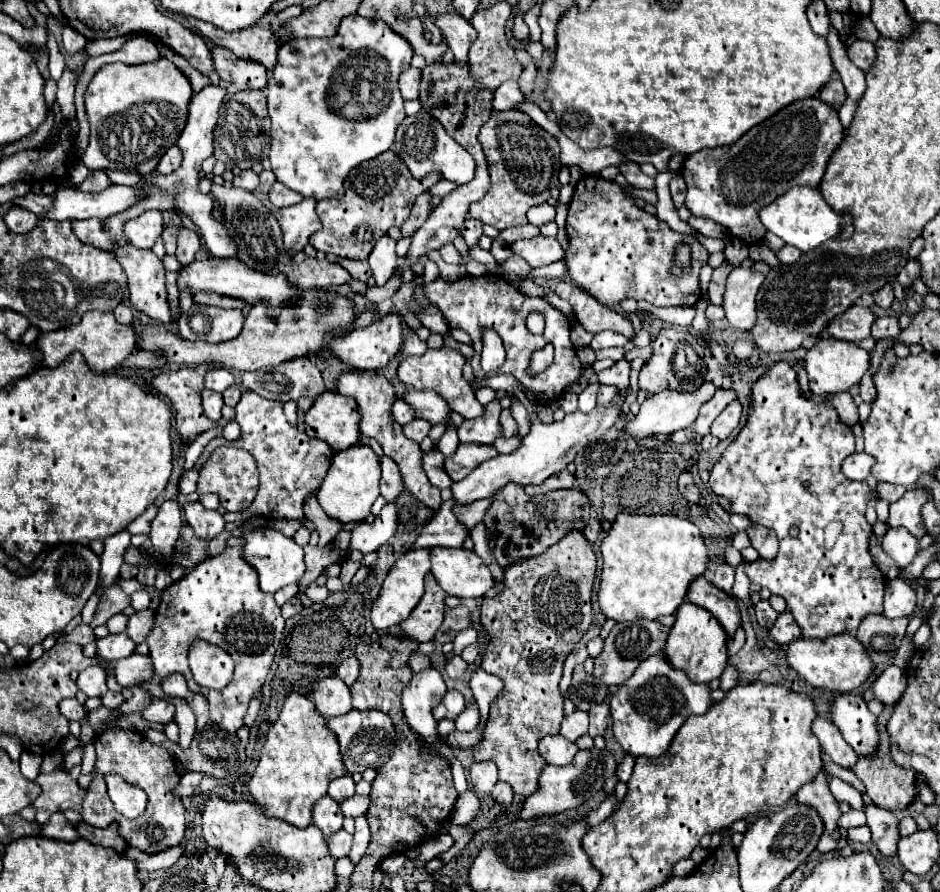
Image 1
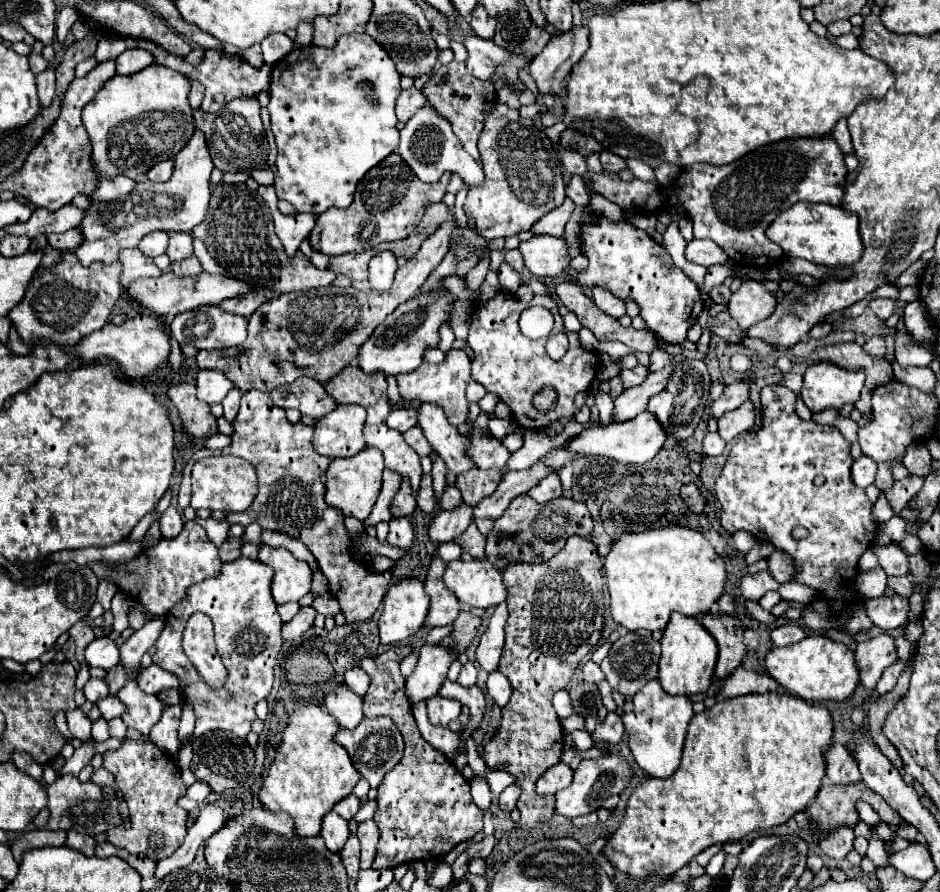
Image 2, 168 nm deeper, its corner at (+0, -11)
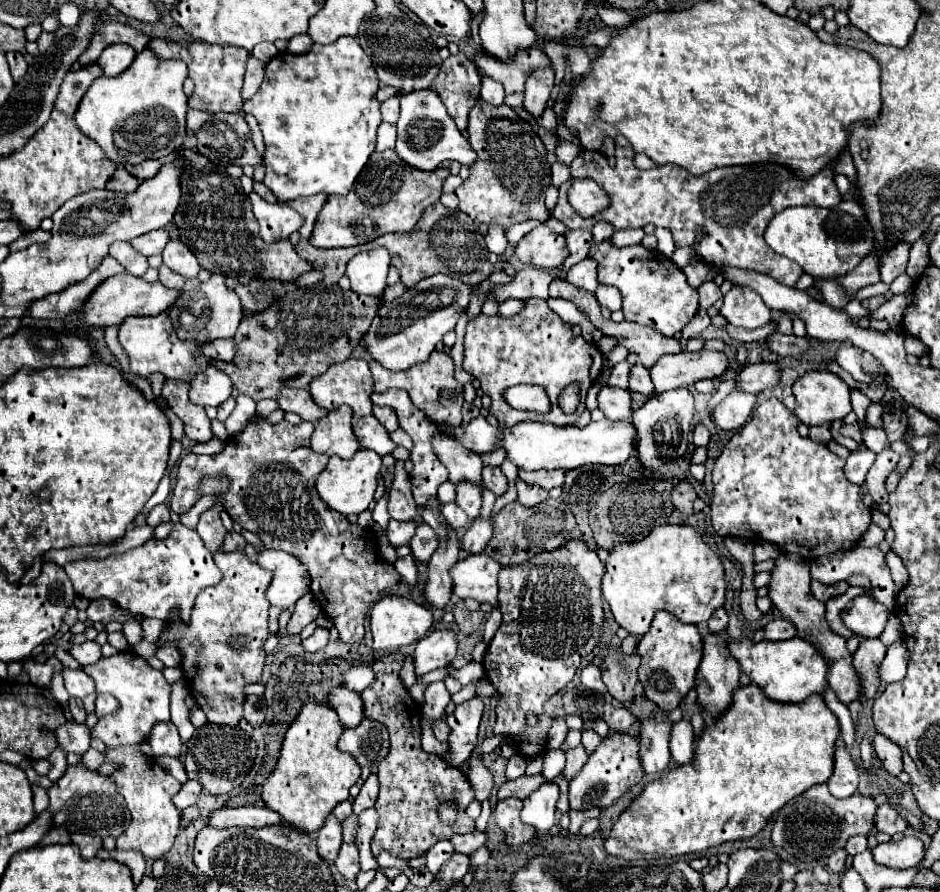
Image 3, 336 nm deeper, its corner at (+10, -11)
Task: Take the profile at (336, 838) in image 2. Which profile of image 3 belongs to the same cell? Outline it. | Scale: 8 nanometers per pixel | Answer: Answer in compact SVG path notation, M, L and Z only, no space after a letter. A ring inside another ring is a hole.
M330 814L326 818L326 824L318 830L318 854L326 860L326 862L334 862L338 856L338 850L342 846L342 826L340 822L334 818L334 814Z

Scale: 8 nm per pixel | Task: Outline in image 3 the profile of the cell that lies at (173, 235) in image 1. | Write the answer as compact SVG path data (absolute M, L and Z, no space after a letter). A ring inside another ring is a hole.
M170 240L162 252L164 264L174 270L176 274L192 280L198 276L200 272L200 264L196 260L196 256L180 242L180 240Z

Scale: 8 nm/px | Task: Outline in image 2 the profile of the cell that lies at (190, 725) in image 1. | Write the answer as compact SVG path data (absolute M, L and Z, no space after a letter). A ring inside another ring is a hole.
M240 556L234 562L226 562L216 578L206 578L204 582L190 586L188 594L164 618L164 630L156 642L156 654L152 660L160 668L180 678L182 698L196 714L196 728L192 738L198 738L208 730L226 730L238 738L246 738L254 720L254 710L246 702L260 702L270 694L276 656L282 648L282 620L270 594L272 576L274 570L270 566L262 564L260 560ZM194 612L204 612L212 620L216 648L228 670L228 680L218 692L204 686L194 666L182 652L182 632Z

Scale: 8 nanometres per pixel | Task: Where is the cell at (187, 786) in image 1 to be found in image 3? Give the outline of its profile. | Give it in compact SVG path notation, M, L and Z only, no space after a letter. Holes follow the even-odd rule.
M188 780L186 784L182 784L182 790L172 800L178 810L184 810L196 802L200 792L202 792L202 784L198 780Z

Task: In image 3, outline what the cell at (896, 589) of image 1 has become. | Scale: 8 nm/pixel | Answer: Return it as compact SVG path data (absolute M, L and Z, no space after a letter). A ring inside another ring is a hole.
M860 594L842 612L842 622L860 638L878 638L888 620L888 608L874 598Z

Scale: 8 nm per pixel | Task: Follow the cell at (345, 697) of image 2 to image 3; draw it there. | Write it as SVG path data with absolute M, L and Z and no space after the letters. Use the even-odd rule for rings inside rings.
M338 686L330 692L328 702L336 710L336 714L340 716L346 728L360 726L364 718L364 706L362 706L362 698L358 692L348 690L346 686Z

